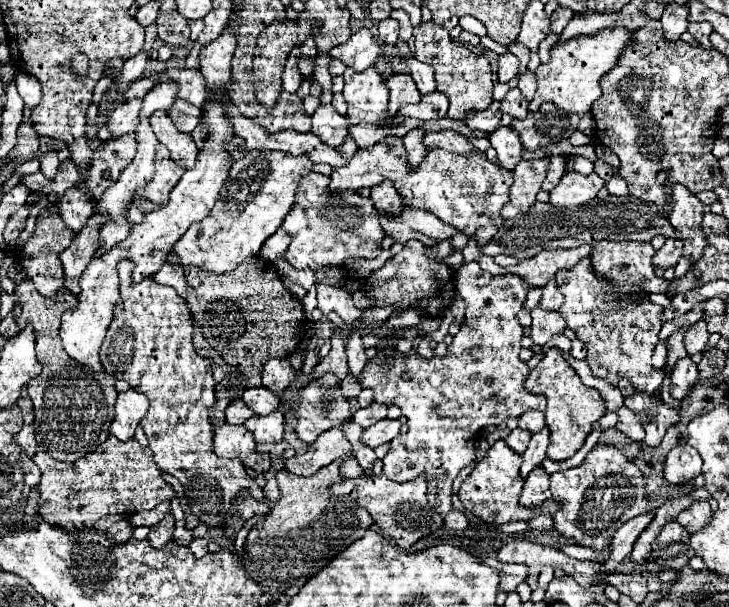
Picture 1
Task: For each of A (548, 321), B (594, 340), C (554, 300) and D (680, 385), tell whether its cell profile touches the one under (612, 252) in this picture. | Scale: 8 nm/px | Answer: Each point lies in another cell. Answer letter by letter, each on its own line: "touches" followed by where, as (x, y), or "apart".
A: apart
B: touches (613, 281)
C: apart
D: apart

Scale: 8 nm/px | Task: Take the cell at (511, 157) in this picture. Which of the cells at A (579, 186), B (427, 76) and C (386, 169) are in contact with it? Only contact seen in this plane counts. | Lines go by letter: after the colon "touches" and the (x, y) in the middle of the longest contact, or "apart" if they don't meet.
A: apart
B: apart
C: touches (504, 168)

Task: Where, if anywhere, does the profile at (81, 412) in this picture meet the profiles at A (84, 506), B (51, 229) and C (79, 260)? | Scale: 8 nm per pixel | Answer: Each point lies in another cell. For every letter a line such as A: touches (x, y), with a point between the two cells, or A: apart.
A: touches (56, 458)
B: touches (40, 292)
C: touches (70, 292)

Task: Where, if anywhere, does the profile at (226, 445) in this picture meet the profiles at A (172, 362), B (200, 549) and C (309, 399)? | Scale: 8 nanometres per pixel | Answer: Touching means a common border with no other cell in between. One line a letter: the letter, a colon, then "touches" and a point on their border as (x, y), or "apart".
A: touches (225, 457)
B: apart
C: apart

